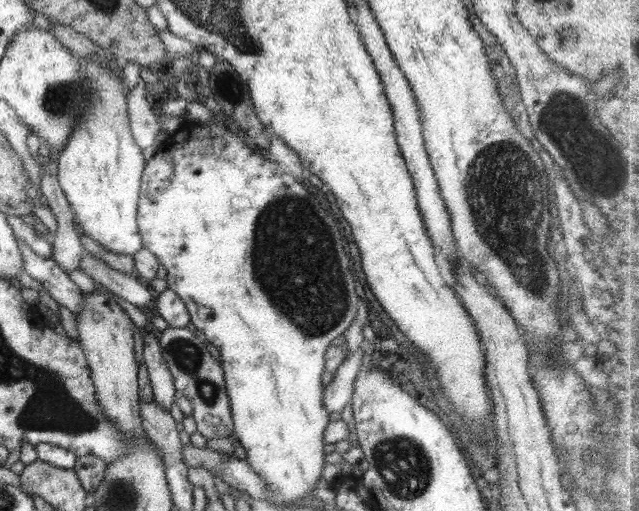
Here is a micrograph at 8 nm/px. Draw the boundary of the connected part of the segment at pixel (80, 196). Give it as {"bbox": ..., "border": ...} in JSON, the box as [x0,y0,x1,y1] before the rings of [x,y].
{"bbox":[57,58,146,256],"border":[[[92,58],[79,61],[81,72],[91,87],[91,98],[85,105],[79,120],[73,125],[65,146],[57,157],[57,179],[72,206],[75,221],[95,242],[111,252],[133,256],[144,248],[137,226],[137,207],[141,190],[141,178],[146,159],[142,148],[136,143],[131,132],[131,121],[127,102],[128,90],[115,78],[102,62]]]}

